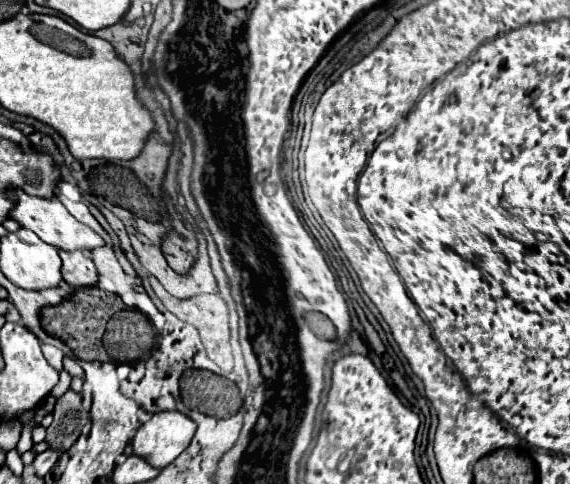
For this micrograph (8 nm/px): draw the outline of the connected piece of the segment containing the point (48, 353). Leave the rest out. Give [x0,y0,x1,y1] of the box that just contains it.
[43,344,63,372]

